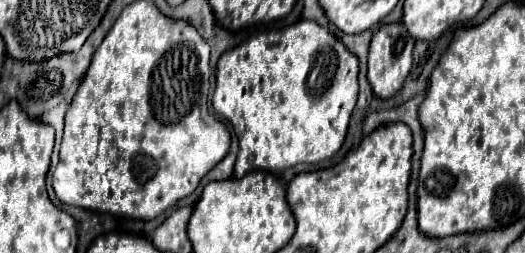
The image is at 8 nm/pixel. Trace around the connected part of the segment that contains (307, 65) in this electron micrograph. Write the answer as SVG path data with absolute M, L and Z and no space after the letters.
M299 20L281 30L261 32L225 52L217 64L213 108L233 124L239 138L233 176L243 178L253 170L281 174L295 164L315 164L331 158L345 140L349 118L357 104L357 70L357 58L327 28L313 20Z

